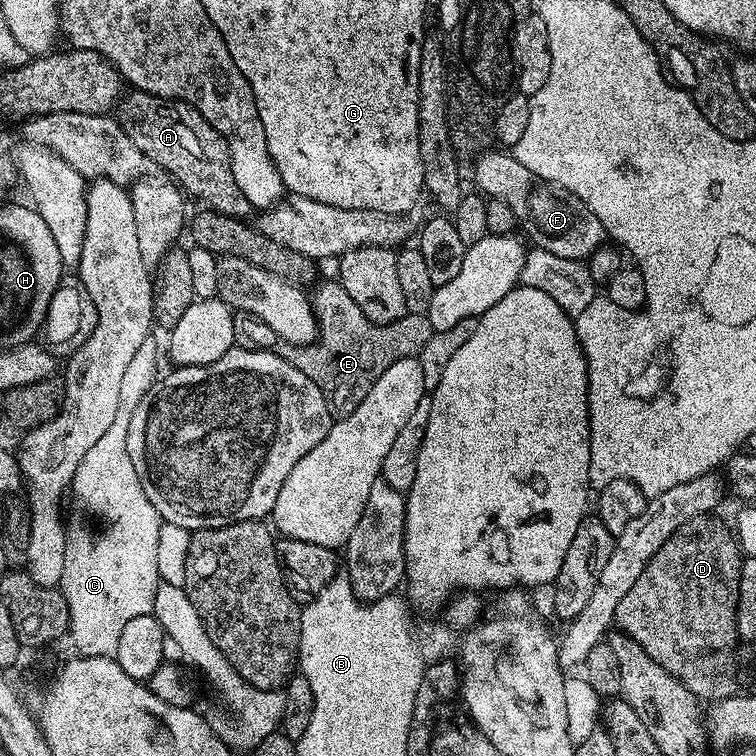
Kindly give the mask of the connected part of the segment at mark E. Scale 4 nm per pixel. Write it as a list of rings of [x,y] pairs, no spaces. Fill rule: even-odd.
[[[339,281],[323,282],[315,285],[310,296],[317,322],[317,340],[324,340],[324,348],[320,348],[320,360],[324,360],[324,364],[320,364],[320,368],[328,372],[328,376],[320,376],[316,386],[326,398],[333,417],[339,418],[349,416],[361,405],[374,382],[394,362],[419,357],[422,346],[430,342],[433,330],[427,315],[418,313],[407,313],[392,323],[372,323]]]

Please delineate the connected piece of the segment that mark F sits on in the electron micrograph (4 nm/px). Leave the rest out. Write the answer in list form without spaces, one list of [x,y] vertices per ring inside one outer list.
[[[504,150],[484,152],[482,155],[475,157],[474,164],[476,164],[476,184],[481,188],[477,189],[485,197],[506,202],[506,206],[510,206],[510,210],[514,210],[517,225],[528,231],[529,237],[527,236],[527,239],[529,241],[532,239],[531,243],[535,247],[549,251],[561,258],[583,262],[587,261],[589,256],[600,251],[606,240],[604,227],[602,222],[598,222],[598,214],[594,214],[594,210],[590,210],[586,206],[586,202],[582,202],[582,198],[570,194],[570,190],[566,190],[554,182],[538,178],[530,170],[526,170],[526,166],[522,166],[522,162],[518,162],[518,158],[514,154],[509,154]]]

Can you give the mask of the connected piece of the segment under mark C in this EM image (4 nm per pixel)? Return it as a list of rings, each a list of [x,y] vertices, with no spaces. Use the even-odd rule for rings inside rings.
[[[150,338],[138,346],[134,358],[130,358],[130,366],[126,366],[126,374],[122,374],[114,422],[106,434],[94,442],[93,448],[86,450],[86,458],[82,458],[70,485],[71,495],[76,495],[81,506],[104,523],[104,532],[98,533],[96,540],[69,535],[66,562],[58,585],[68,607],[67,635],[72,636],[75,651],[81,656],[115,657],[122,629],[130,618],[151,613],[154,594],[161,584],[157,549],[162,521],[158,510],[154,510],[146,498],[134,462],[130,462],[130,450],[126,450],[130,418],[138,402],[142,402],[142,394],[146,394],[157,379],[156,344],[155,339]]]

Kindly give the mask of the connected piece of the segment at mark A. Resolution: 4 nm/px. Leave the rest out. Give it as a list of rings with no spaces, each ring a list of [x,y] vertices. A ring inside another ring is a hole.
[[[128,90],[121,95],[114,109],[114,119],[149,162],[155,167],[157,164],[165,168],[160,170],[167,173],[191,199],[193,196],[201,200],[205,209],[239,218],[253,215],[252,203],[242,190],[238,190],[238,182],[234,182],[234,170],[224,140],[214,129],[203,128],[199,115],[190,110],[189,105],[149,92]]]

